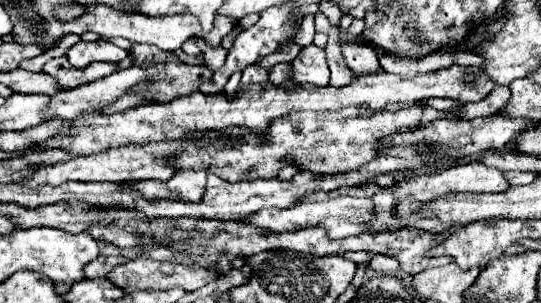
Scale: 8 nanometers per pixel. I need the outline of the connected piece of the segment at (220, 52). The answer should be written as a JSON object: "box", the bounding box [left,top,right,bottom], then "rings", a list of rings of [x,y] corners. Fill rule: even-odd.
{"box":[195,38,227,70],"rings":[[[195,38],[197,40],[197,46],[203,50],[203,66],[209,68],[209,70],[219,70],[223,66],[223,60],[227,56],[227,52],[221,48],[221,46],[215,46],[215,48],[209,48],[201,38]]]}

